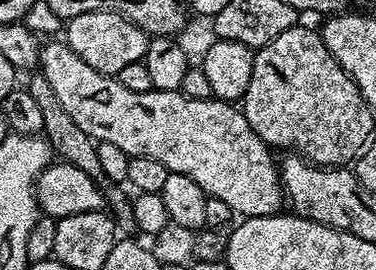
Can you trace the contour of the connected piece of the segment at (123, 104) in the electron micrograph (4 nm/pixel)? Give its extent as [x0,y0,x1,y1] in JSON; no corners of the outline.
[38,40,286,219]

